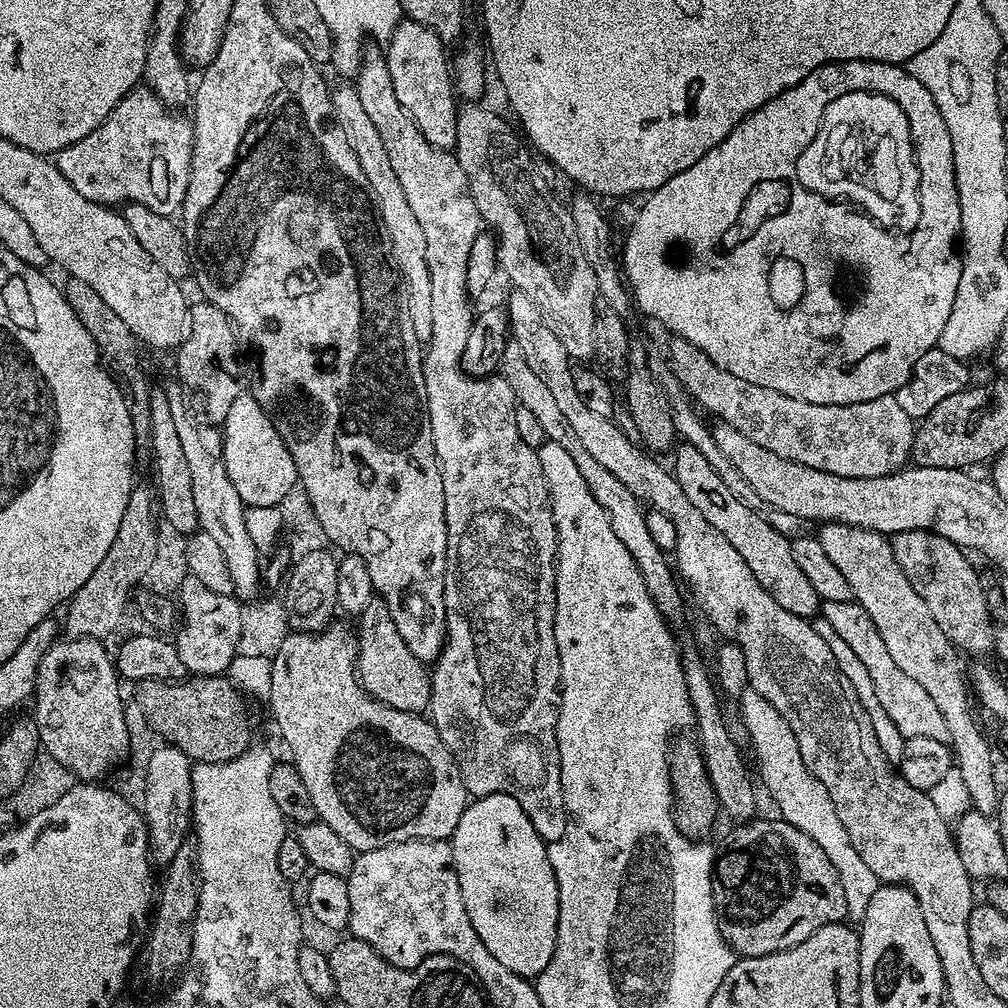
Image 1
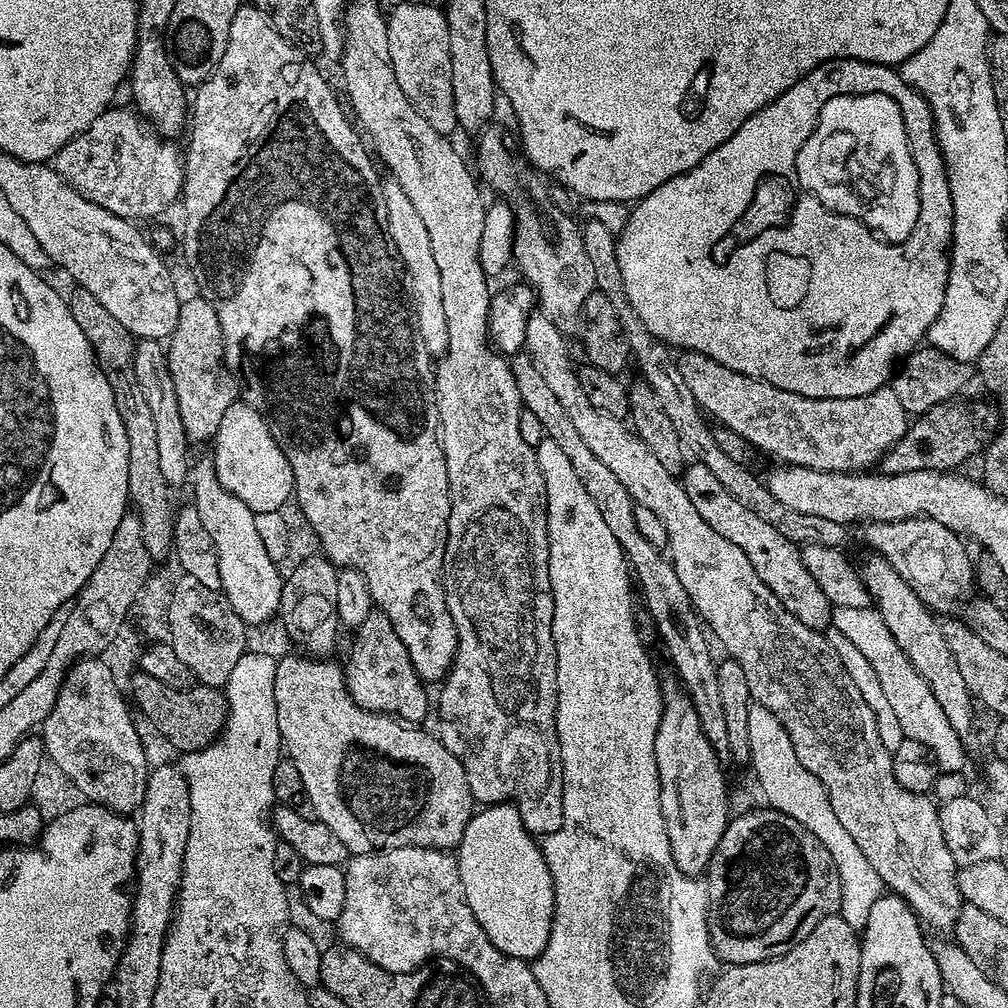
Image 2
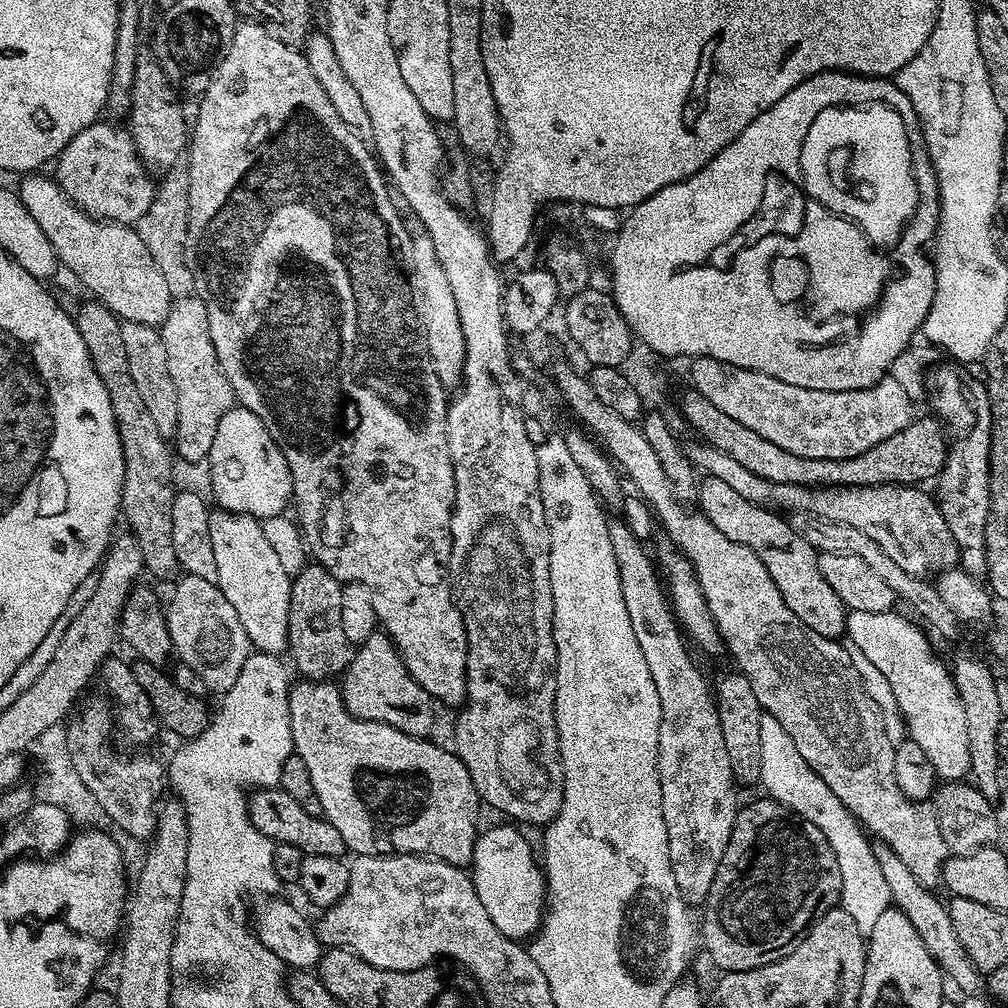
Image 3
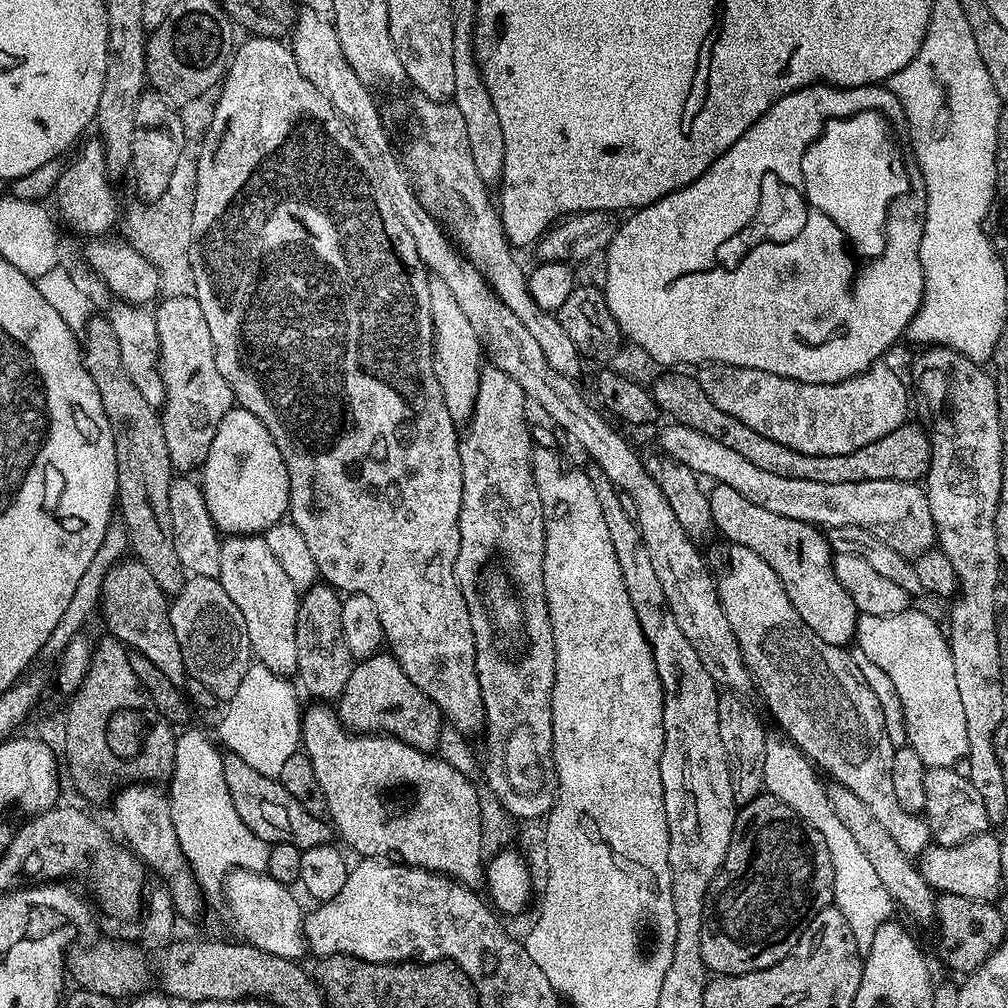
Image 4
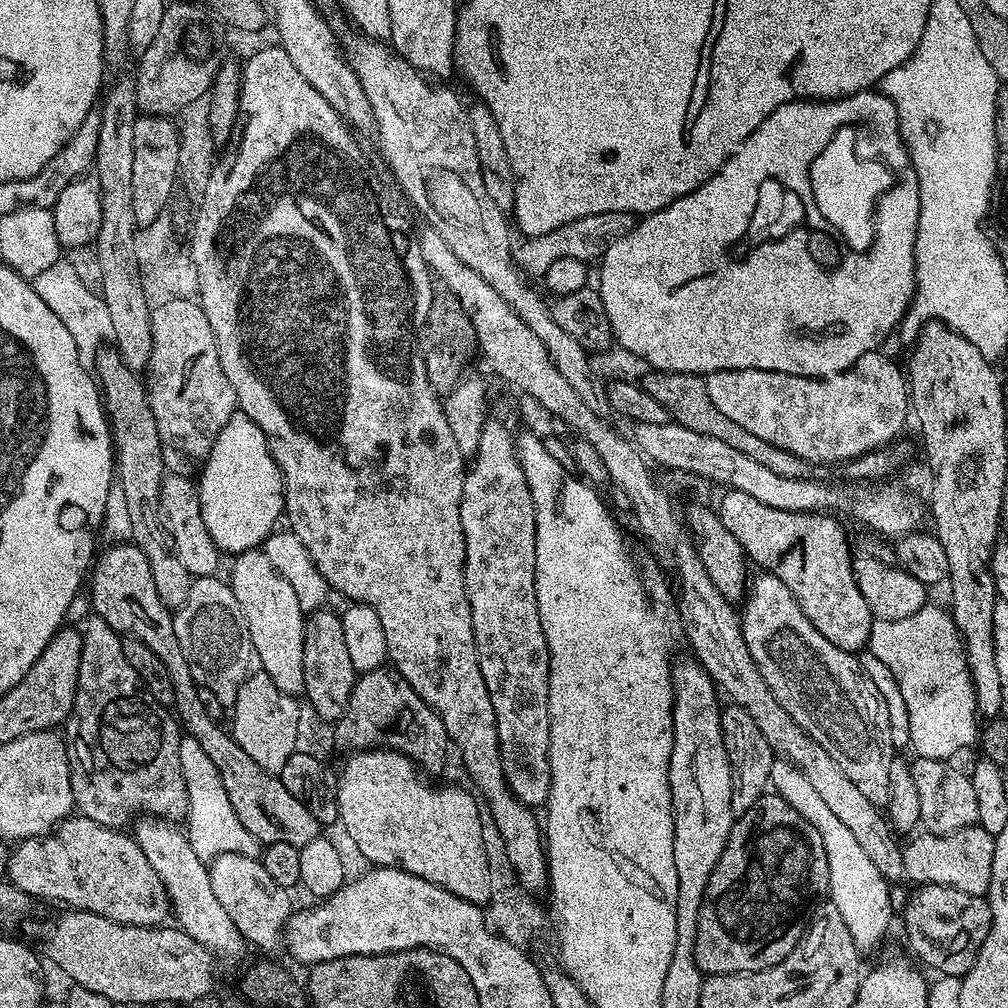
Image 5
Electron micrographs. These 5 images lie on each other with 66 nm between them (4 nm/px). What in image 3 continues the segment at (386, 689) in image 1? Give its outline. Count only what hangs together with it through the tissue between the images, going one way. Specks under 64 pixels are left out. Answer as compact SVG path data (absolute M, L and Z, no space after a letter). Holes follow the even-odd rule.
M375 630L358 645L338 687L345 710L354 714L354 718L389 724L411 736L428 738L433 735L437 701L422 690L418 682L414 682L410 670L406 670L406 662L400 657L400 651L387 632Z

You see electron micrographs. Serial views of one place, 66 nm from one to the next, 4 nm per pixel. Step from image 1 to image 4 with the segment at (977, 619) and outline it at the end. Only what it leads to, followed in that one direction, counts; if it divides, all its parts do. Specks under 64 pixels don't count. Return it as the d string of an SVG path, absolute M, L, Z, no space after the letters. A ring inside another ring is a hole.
M675 422L665 423L660 432L660 448L665 457L689 467L700 478L709 476L716 484L738 490L742 498L770 510L770 514L782 514L782 518L794 518L798 522L815 524L824 530L838 526L862 526L870 530L874 538L882 538L890 550L915 558L937 547L934 520L930 514L928 493L916 482L805 482L799 478L782 478L758 470L754 462L742 458L735 450L726 450L722 442L690 430L690 426Z

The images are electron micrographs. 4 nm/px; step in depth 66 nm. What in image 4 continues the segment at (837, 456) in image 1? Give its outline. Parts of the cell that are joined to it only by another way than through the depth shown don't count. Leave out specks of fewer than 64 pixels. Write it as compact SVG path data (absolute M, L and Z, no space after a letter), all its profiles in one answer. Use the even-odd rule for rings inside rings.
M877 362L868 371L837 384L803 384L797 380L782 378L778 374L766 374L766 370L750 370L749 368L730 366L729 364L703 365L699 369L698 379L702 390L706 390L706 394L710 394L710 402L714 402L714 406L718 406L718 410L722 410L726 414L734 414L734 418L738 418L738 422L746 422L746 426L750 426L750 430L758 430L758 434L766 434L766 438L774 438L774 442L782 442L782 446L790 446L790 450L802 450L802 454L850 454L862 446L870 446L870 442L878 442L878 438L890 434L890 430L894 430L898 425L905 423L907 416L904 415L908 412L908 392L910 396L909 385L907 388L903 384L902 376L888 370L882 362Z

